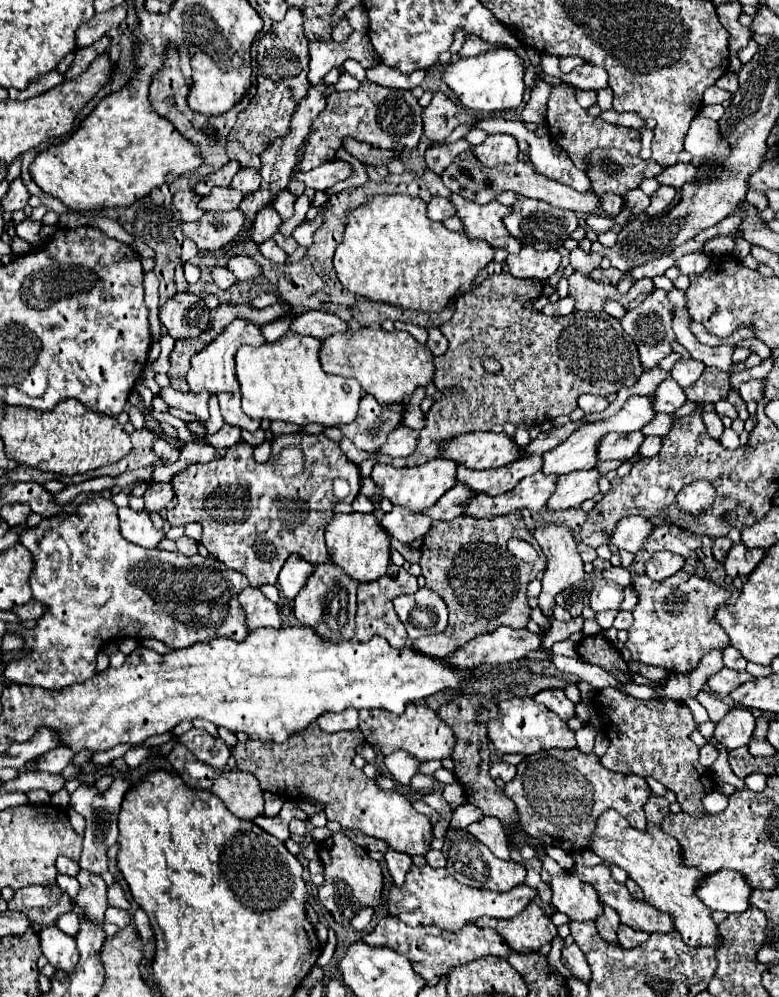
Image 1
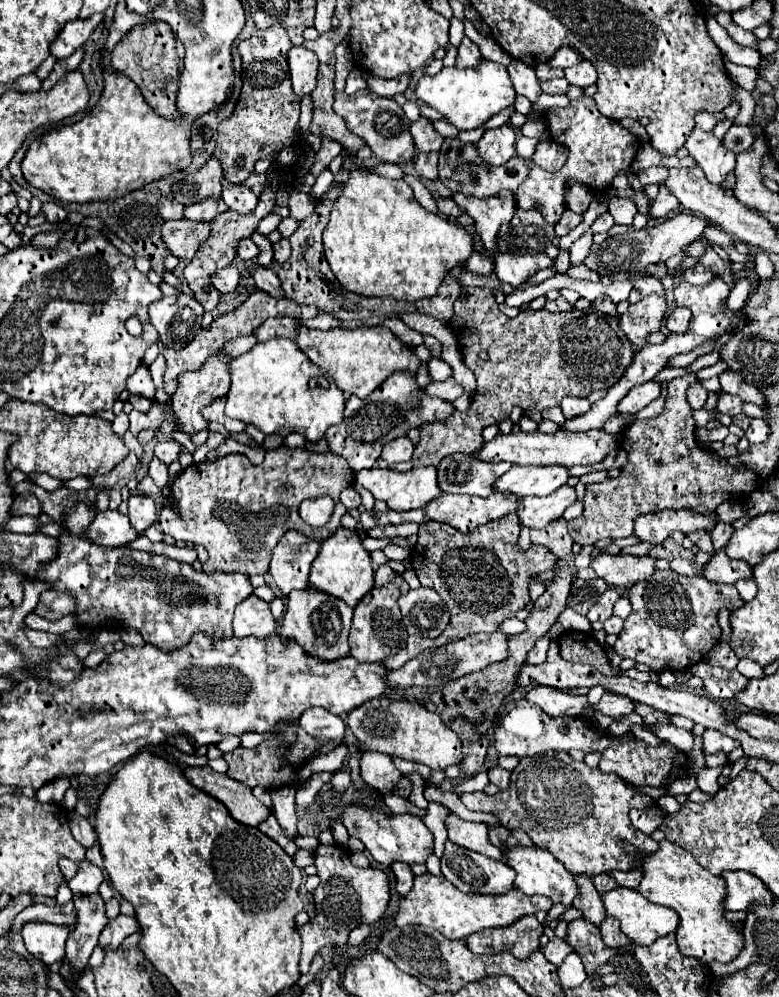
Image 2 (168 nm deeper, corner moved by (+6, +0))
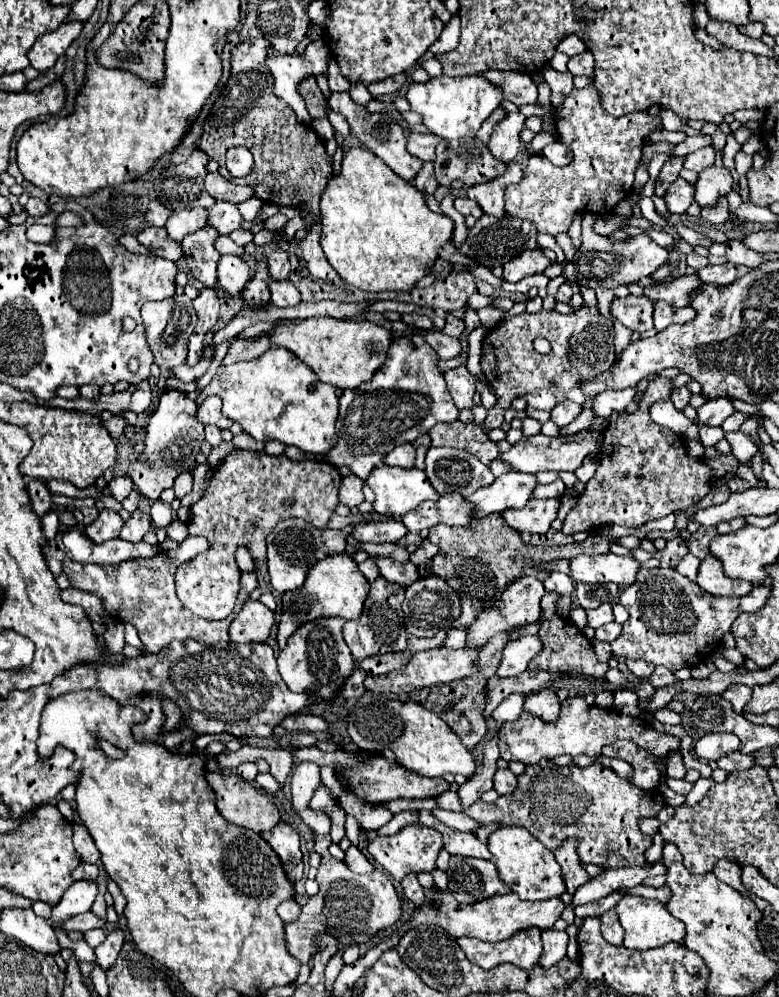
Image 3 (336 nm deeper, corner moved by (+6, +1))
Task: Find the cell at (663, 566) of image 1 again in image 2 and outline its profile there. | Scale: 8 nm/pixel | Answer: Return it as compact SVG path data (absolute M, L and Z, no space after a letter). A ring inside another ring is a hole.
M599 555L591 561L591 567L607 585L629 589L655 571L655 559L633 555Z

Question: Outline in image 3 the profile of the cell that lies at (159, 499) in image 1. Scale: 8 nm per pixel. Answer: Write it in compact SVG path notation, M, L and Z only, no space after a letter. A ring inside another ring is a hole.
M137 508L131 518L125 522L123 530L121 530L121 538L129 540L129 542L141 542L143 536L149 532L151 528L151 516L145 514L141 508Z

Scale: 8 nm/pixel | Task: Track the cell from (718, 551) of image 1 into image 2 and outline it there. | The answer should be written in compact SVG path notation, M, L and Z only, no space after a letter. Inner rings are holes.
M717 523L715 529L711 531L711 537L713 537L713 547L715 549L723 549L723 545L729 541L729 537L733 535L733 525L731 523Z

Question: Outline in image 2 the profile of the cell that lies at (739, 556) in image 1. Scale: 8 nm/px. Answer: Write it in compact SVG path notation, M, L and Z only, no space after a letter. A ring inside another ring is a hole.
M719 549L705 565L703 577L711 583L733 585L739 579L753 579L753 569L751 565L745 565L745 561L729 561L727 553Z

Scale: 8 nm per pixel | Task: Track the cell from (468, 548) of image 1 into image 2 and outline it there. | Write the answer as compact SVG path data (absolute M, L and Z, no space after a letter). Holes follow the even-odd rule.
M507 513L505 517L491 521L489 525L481 525L467 535L439 521L421 523L417 533L419 539L411 551L411 565L421 585L435 589L441 595L441 599L449 605L451 621L437 639L409 637L407 647L395 653L393 657L385 657L381 665L385 665L387 669L399 669L425 649L441 647L449 641L463 639L471 633L497 631L497 627L505 619L515 617L519 609L529 605L531 577L555 569L559 557L543 545L531 545L529 549L521 549L517 543L519 531L521 525L515 513Z

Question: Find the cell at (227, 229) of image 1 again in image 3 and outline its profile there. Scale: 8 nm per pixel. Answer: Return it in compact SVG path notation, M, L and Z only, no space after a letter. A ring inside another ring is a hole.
M149 226L149 228L145 228L143 232L137 234L137 240L147 250L151 250L155 256L161 256L161 258L167 258L167 260L173 260L173 262L177 262L183 256L181 244L177 244L177 240L169 240L169 234L165 232L165 228Z

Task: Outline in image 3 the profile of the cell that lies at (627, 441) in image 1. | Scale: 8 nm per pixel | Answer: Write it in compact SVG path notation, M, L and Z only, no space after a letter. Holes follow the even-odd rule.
M577 432L571 436L557 436L549 438L545 434L535 434L535 436L525 436L517 444L509 448L509 452L499 454L499 460L505 462L511 470L515 472L527 472L527 474L537 474L543 470L577 470L581 462L587 456L597 456L601 452L601 432Z

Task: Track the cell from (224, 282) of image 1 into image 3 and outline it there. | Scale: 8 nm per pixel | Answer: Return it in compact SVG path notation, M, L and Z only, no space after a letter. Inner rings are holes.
M221 256L217 266L217 278L219 278L219 286L229 296L235 296L243 292L251 274L247 262L243 262L239 256Z

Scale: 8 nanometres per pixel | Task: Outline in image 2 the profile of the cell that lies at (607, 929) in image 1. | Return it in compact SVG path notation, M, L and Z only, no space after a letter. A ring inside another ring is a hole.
M575 877L579 895L573 899L573 907L583 911L583 917L593 921L595 925L601 925L601 917L605 917L605 907L601 901L601 895L595 891L589 877Z

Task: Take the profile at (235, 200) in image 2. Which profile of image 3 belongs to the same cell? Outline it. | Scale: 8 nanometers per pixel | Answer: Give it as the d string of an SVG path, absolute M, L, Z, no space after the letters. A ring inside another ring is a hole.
M219 200L215 206L209 208L209 224L215 226L221 234L231 234L243 224L243 216L235 202Z

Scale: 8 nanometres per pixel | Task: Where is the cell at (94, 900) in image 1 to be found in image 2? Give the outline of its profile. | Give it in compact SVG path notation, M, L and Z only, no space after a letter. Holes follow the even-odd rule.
M81 897L75 901L77 905L77 925L75 931L69 933L65 945L65 959L69 961L73 977L79 977L87 967L87 961L97 945L101 931L107 927L109 919L105 915L105 901L97 897Z

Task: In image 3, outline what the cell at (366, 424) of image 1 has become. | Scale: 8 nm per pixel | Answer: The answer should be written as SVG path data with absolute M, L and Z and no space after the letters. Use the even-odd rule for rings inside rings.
M421 334L395 338L385 364L375 372L373 380L355 390L341 392L337 444L325 454L325 458L329 458L333 466L347 466L355 476L367 480L369 472L381 466L385 454L395 446L413 442L437 422L457 420L459 410L455 408L447 388L443 388L437 360L437 354Z

